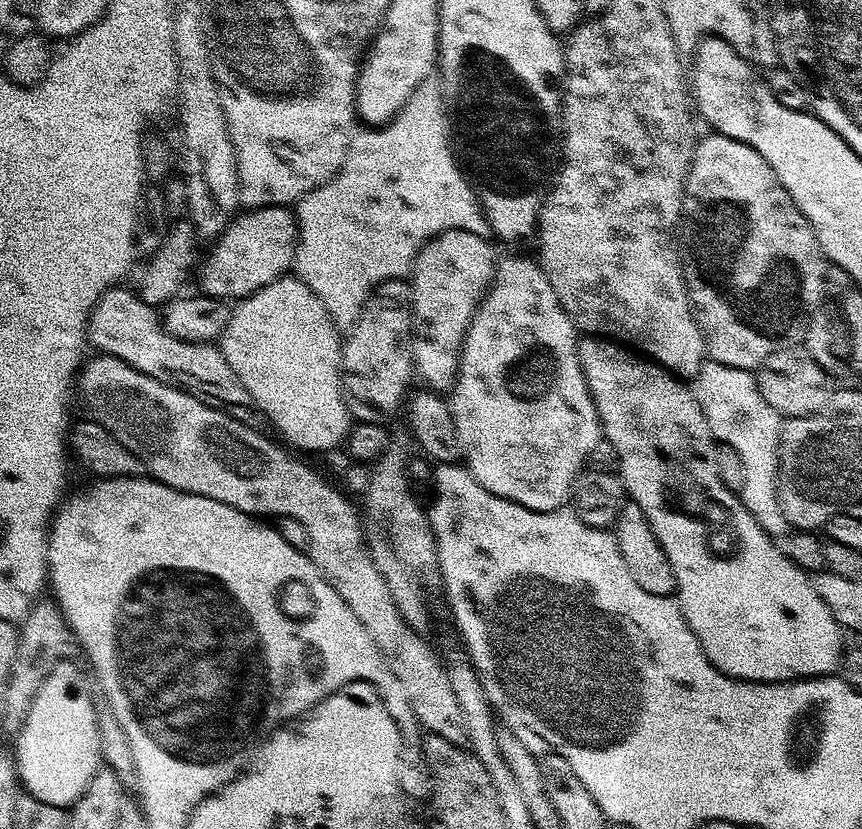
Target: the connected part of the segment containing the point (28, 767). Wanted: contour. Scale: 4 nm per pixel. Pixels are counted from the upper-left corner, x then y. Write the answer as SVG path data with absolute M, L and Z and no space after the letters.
M68 658L60 659L42 683L38 696L30 707L29 717L22 726L19 736L15 737L16 770L25 793L28 792L40 804L49 804L67 809L80 799L86 786L94 778L94 774L102 767L100 755L100 739L94 706L90 702L90 690L84 681L84 672L76 664L71 664Z

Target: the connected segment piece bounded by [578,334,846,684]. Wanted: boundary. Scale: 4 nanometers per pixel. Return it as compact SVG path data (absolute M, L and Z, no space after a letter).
M581 335L578 340L578 362L582 366L582 374L586 378L592 401L600 415L603 435L606 437L607 443L608 440L612 443L612 448L616 451L617 458L620 459L618 475L624 481L625 493L634 503L642 506L642 514L646 514L646 518L674 570L675 595L678 597L680 609L690 630L698 638L708 661L722 674L733 676L736 680L751 680L753 684L782 684L835 673L839 669L840 658L846 647L845 641L840 641L841 626L834 618L834 614L830 614L826 602L822 602L822 598L818 598L818 590L814 590L809 573L784 554L783 547L773 537L768 536L766 530L762 530L762 526L754 518L754 514L750 514L750 510L746 510L739 495L731 492L722 482L716 461L717 441L712 435L710 426L707 425L702 406L696 400L693 389L668 369L660 367L659 364L647 358L633 354L625 345L611 338Z

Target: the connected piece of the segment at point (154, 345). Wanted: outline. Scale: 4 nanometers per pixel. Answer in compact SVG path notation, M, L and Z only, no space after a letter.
M113 286L98 298L92 308L86 325L86 340L96 347L97 353L113 356L154 378L163 384L169 384L189 392L206 403L225 410L234 410L236 419L244 424L255 425L258 417L252 396L242 386L238 374L230 370L230 362L221 354L215 343L179 340L164 328L161 313L135 291L125 286Z

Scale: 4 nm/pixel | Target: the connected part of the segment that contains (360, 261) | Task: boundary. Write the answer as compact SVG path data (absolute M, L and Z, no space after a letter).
M429 78L421 82L410 94L410 98L402 106L402 110L394 119L388 121L383 126L368 126L357 131L353 135L350 146L346 150L346 158L342 162L340 169L328 179L325 184L318 186L314 191L306 193L295 205L296 231L298 239L296 241L296 262L294 265L295 275L303 284L310 286L312 292L322 302L322 306L330 314L330 318L336 324L337 329L350 330L358 322L362 314L365 302L372 297L380 285L388 280L398 280L407 277L412 271L412 263L420 253L420 248L436 236L439 232L446 230L470 230L474 234L482 237L489 235L488 220L484 216L484 209L477 197L475 187L470 183L465 169L458 163L458 157L453 149L450 139L450 125L448 117L444 111L444 96L440 92L439 83L435 79Z

